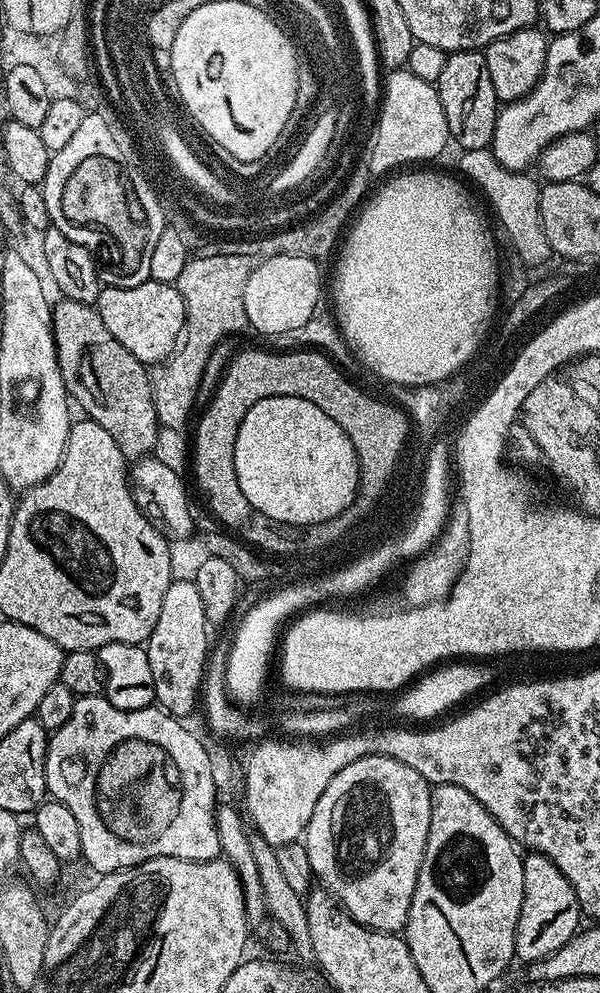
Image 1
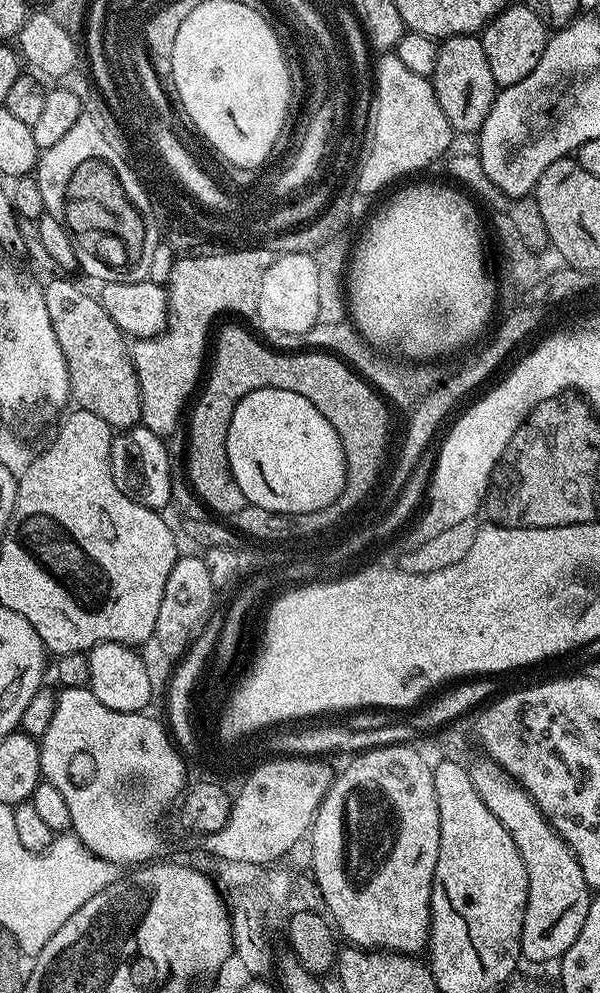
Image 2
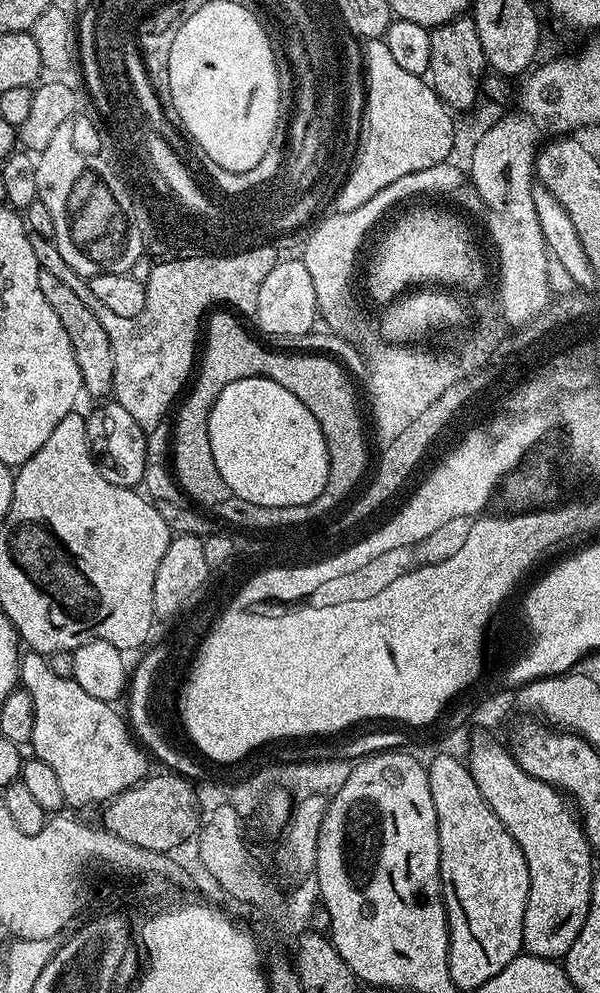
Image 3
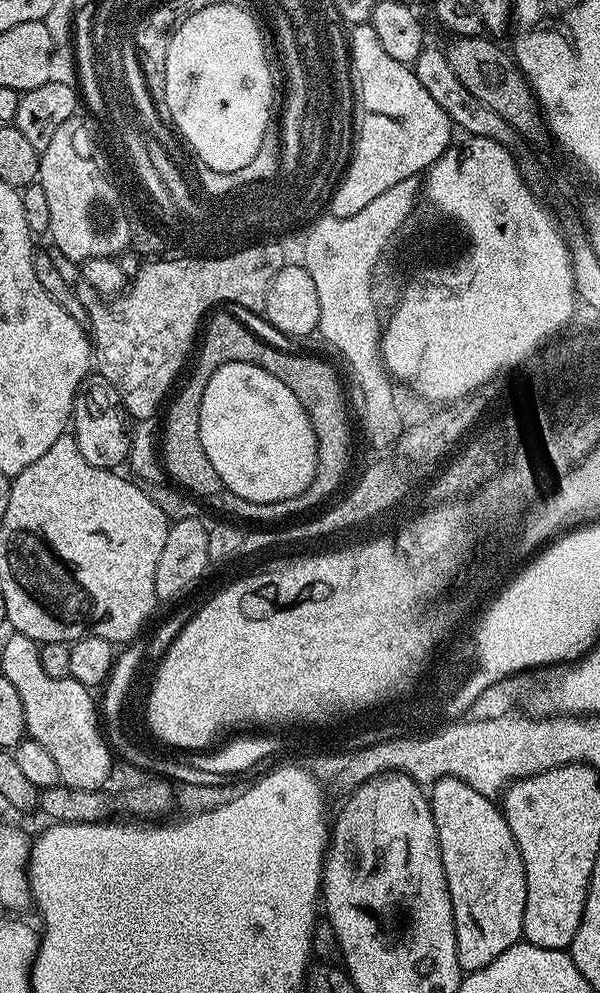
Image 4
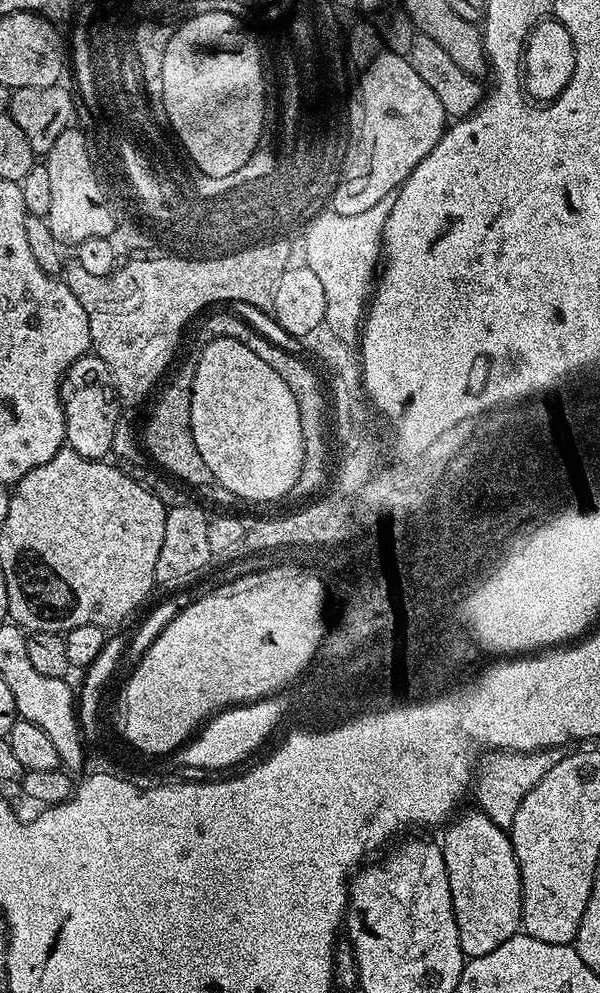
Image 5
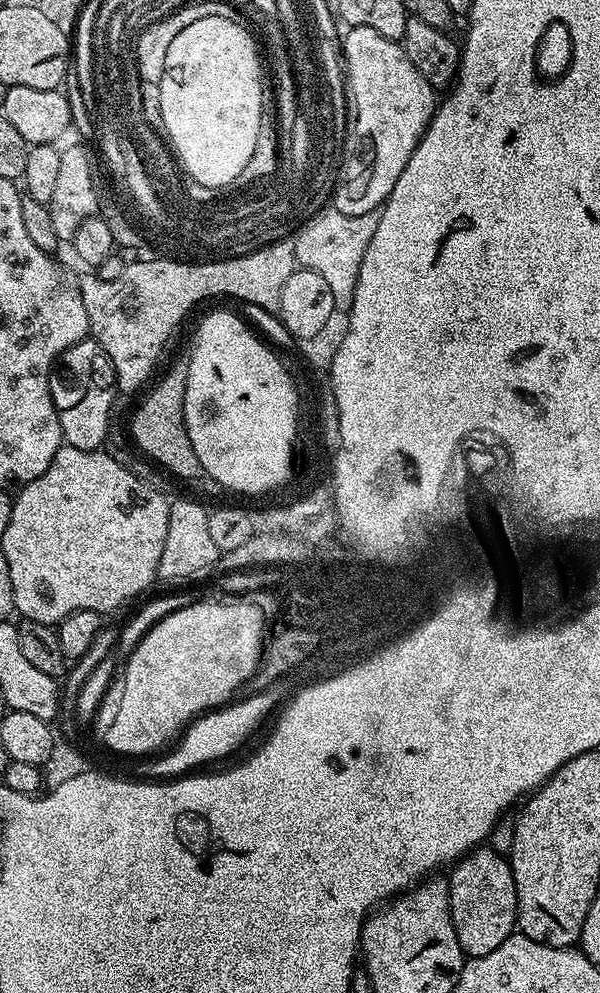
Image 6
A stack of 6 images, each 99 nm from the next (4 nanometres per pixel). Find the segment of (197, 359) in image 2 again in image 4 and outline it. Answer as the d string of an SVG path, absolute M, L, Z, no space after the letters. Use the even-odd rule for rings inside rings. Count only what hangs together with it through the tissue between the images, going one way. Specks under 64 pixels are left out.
M259 242L243 249L237 260L224 260L220 263L185 263L174 259L161 259L157 263L160 265L157 266L156 272L142 273L137 278L136 285L134 285L135 280L131 285L131 288L133 287L132 301L128 304L128 316L115 312L104 301L107 300L104 298L97 299L100 300L97 304L89 303L87 305L86 320L88 324L92 323L90 339L94 349L95 367L98 372L100 368L99 375L103 379L112 383L114 390L120 396L121 404L124 405L125 413L133 421L151 420L156 416L156 411L158 411L157 413L161 411L162 405L169 399L174 385L181 379L180 371L183 370L184 363L188 360L188 351L191 348L193 351L194 341L201 331L202 321L209 315L208 307L211 304L220 304L216 306L237 304L238 307L245 308L248 312L263 313L266 290L270 286L274 274L278 274L278 270L286 263L283 250L276 244L279 243Z

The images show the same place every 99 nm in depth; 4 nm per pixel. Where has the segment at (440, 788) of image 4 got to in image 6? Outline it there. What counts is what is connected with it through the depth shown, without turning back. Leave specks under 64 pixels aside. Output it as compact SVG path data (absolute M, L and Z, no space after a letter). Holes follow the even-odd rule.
M481 846L456 861L451 872L452 876L447 877L450 910L465 957L485 956L490 950L498 950L517 927L511 863L489 846Z

